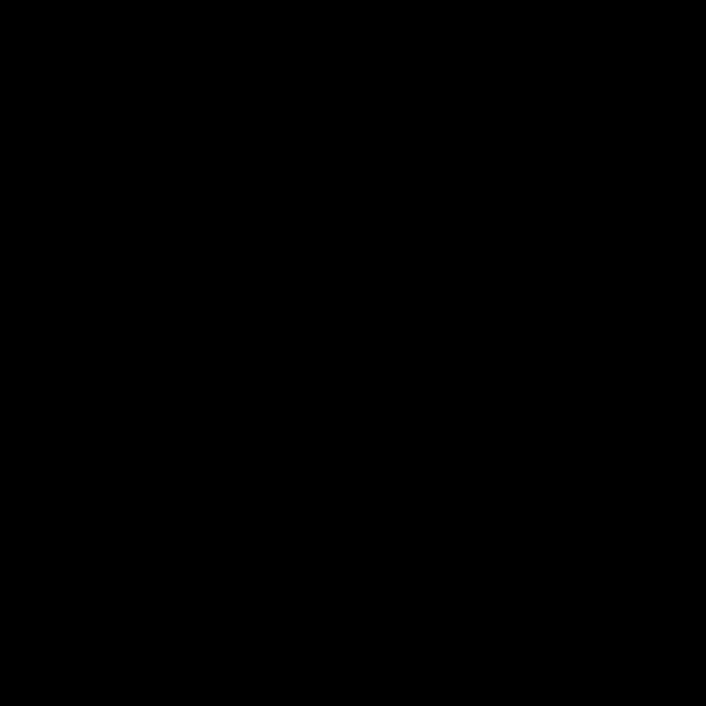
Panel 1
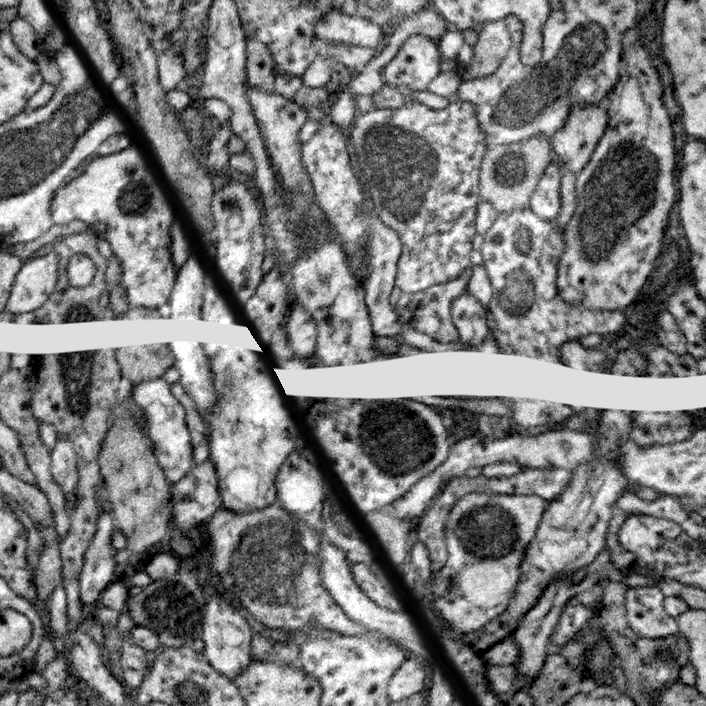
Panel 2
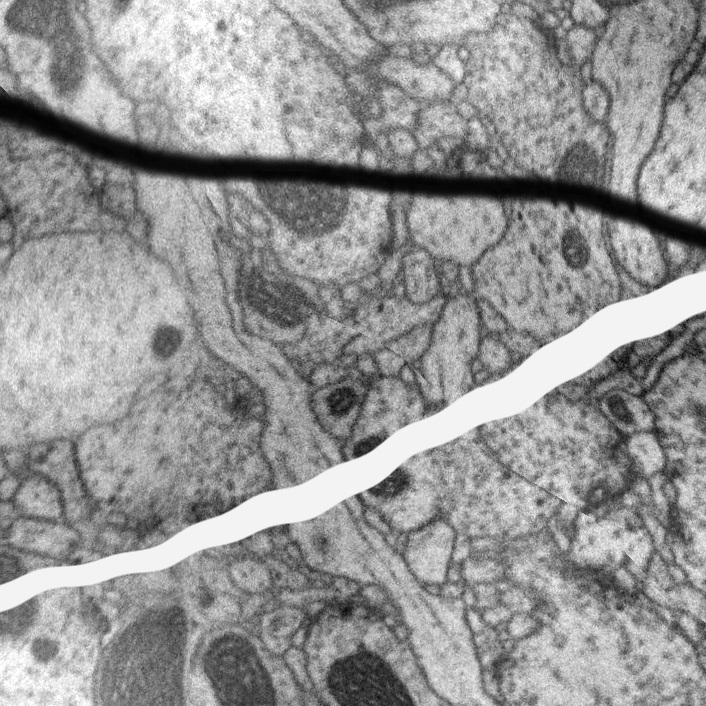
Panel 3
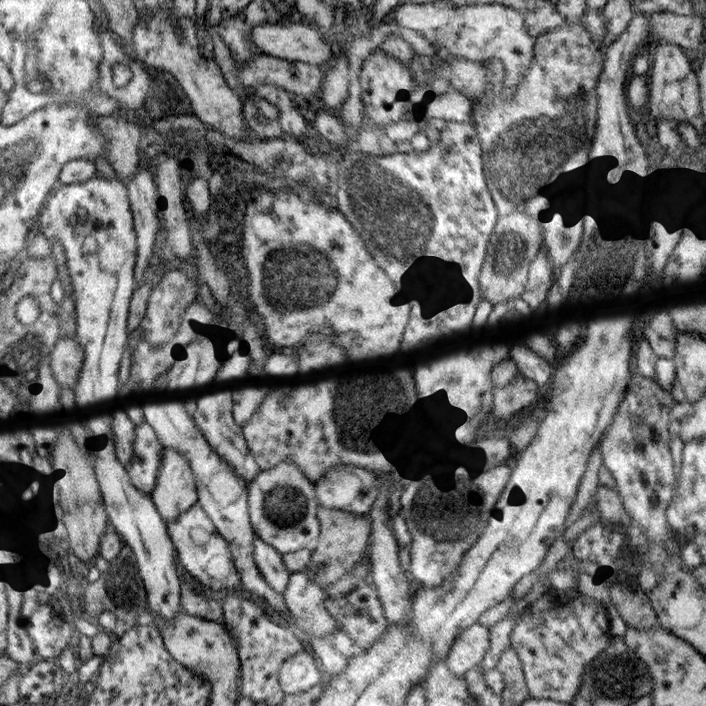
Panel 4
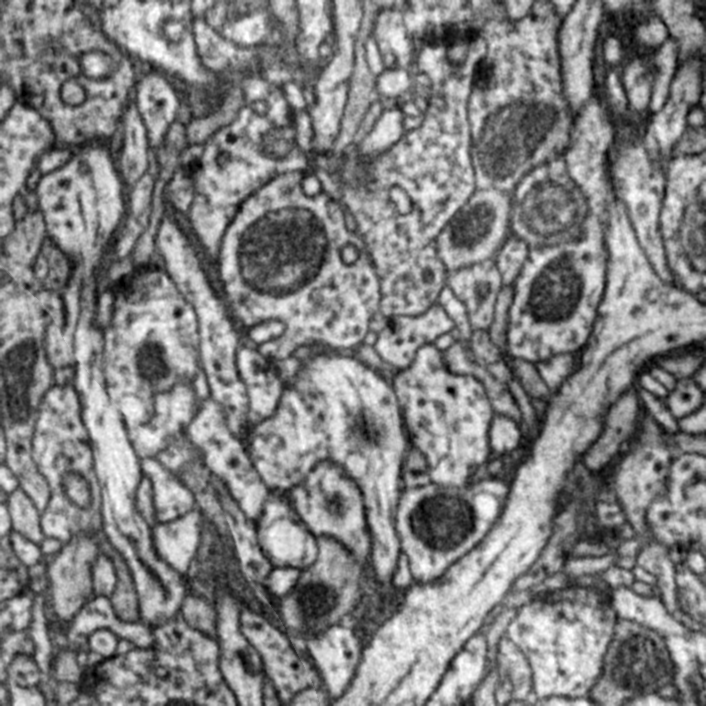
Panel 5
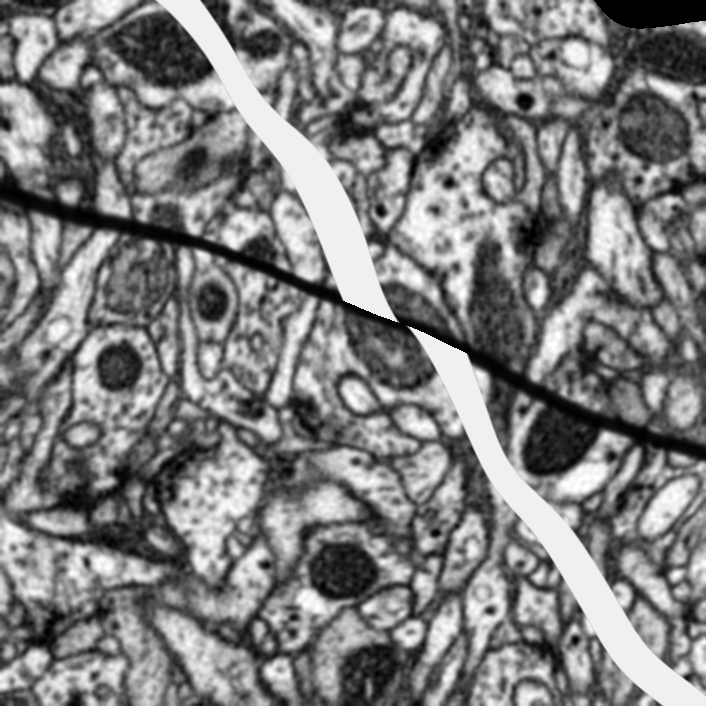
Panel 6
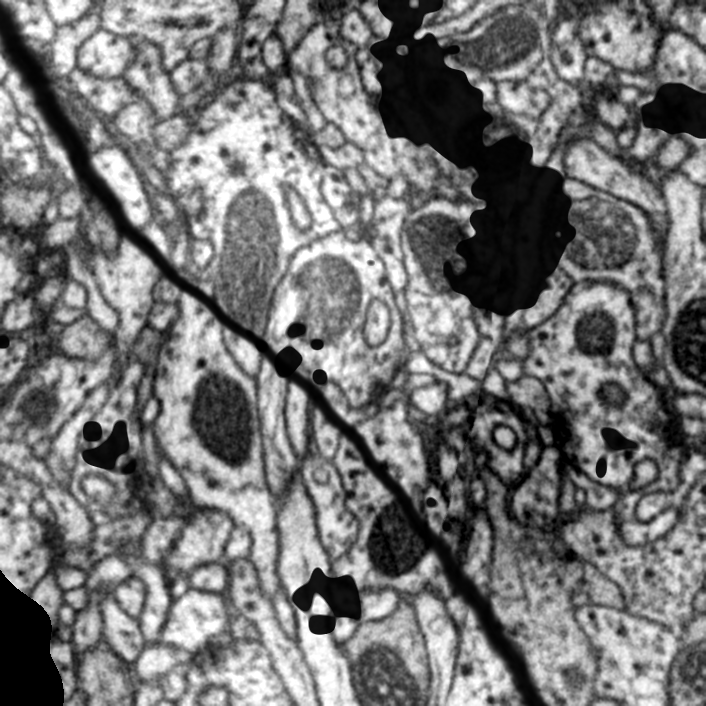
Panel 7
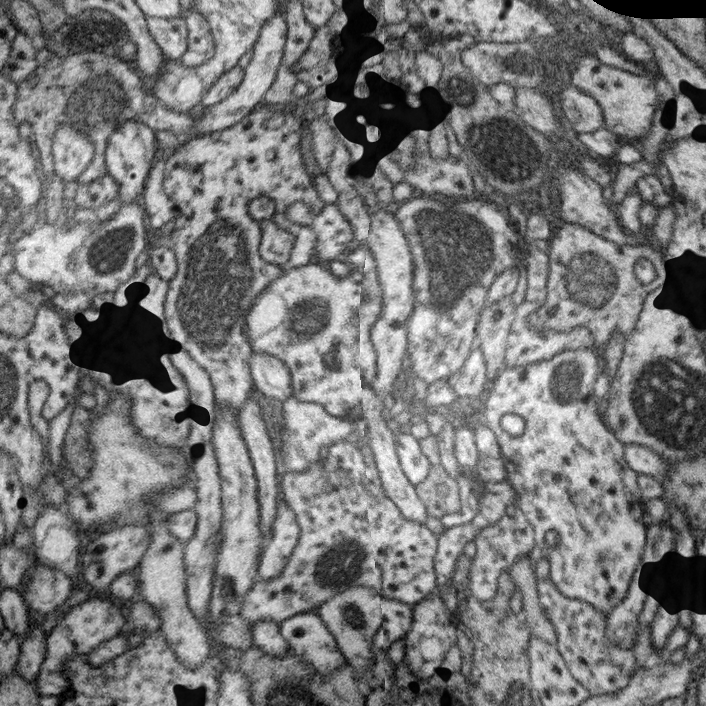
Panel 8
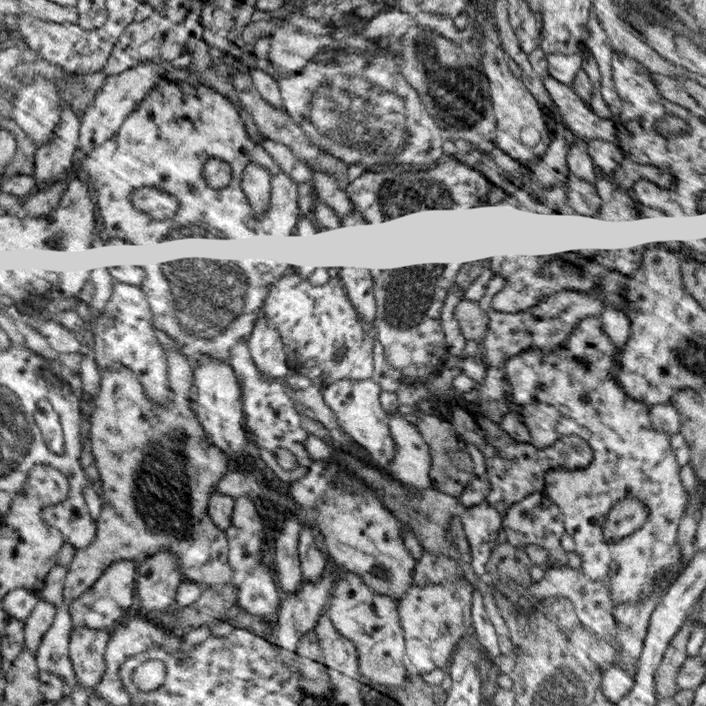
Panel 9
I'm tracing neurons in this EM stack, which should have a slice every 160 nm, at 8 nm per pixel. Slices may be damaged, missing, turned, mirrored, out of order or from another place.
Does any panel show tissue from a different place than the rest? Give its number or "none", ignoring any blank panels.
3

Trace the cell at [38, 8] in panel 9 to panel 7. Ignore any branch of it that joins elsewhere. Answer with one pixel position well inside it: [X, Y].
[107, 55]

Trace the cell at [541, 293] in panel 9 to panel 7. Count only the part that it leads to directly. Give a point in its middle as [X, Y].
[597, 237]

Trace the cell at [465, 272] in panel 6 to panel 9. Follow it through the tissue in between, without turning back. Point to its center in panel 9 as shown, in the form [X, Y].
[208, 287]

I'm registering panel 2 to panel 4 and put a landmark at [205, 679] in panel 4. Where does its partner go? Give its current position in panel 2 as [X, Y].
[276, 696]

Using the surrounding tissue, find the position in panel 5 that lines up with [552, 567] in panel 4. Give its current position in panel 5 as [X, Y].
[553, 572]

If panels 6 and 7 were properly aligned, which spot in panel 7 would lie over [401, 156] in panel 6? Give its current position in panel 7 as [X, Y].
[335, 149]

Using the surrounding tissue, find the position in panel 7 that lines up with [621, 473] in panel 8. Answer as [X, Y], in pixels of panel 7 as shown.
[665, 424]

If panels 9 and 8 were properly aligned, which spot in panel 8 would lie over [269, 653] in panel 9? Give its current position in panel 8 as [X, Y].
[194, 665]

